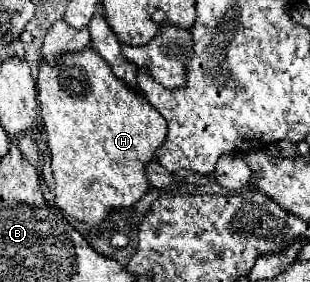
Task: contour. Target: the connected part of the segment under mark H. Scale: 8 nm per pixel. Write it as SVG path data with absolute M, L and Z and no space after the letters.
M85 49L81 53L65 55L55 67L41 63L37 75L37 91L43 129L47 133L47 145L51 151L51 169L55 171L57 181L55 205L65 215L95 225L105 221L111 211L129 209L149 193L145 165L155 161L157 149L167 137L167 123L157 109L147 105L143 95L129 89L111 73L111 67L99 53Z

